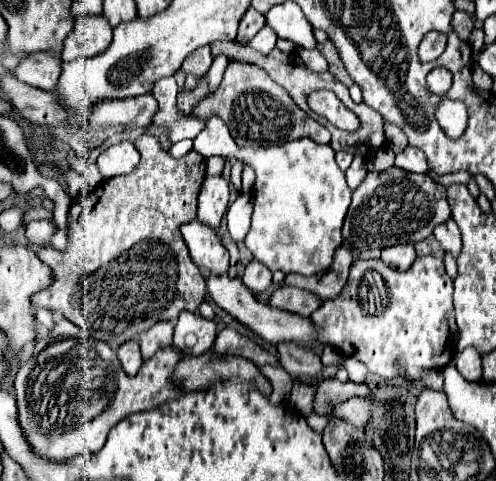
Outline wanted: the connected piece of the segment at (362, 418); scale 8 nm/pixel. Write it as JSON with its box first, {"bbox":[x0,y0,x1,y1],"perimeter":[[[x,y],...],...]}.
{"bbox":[330,398,372,428],"perimeter":[[[352,398],[352,400],[340,404],[330,416],[342,416],[350,424],[354,424],[358,428],[364,428],[368,418],[370,418],[370,408],[372,408],[370,400],[366,400],[366,398]]]}

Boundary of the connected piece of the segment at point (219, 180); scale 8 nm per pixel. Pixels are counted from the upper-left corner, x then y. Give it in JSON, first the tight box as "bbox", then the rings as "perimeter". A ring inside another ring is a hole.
{"bbox":[198,176,228,228],"perimeter":[[[206,176],[198,198],[198,220],[218,228],[228,208],[228,182],[222,176]]]}

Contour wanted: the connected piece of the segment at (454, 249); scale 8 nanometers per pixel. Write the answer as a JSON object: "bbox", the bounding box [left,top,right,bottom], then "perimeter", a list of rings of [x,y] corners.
{"bbox":[434,218,462,256],"perimeter":[[[448,218],[444,224],[440,224],[438,228],[434,228],[434,236],[436,236],[436,240],[442,244],[442,248],[446,252],[450,252],[452,256],[458,256],[460,254],[462,240],[460,240],[458,226],[454,224],[452,218]]]}

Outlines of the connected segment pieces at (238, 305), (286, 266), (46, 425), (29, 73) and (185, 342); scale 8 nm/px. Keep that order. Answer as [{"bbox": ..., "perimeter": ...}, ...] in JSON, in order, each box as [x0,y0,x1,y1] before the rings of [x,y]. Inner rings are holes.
[{"bbox":[206,274,314,346],"perimeter":[[[210,274],[208,280],[206,280],[206,284],[208,284],[210,298],[226,314],[230,314],[234,320],[238,320],[240,324],[244,324],[250,332],[254,332],[262,340],[266,340],[270,344],[282,342],[282,340],[290,340],[290,342],[304,344],[304,346],[312,346],[314,344],[314,324],[310,324],[308,318],[292,314],[292,312],[282,312],[278,308],[272,308],[270,304],[258,302],[256,296],[238,278],[228,278],[228,274]]]},{"bbox":[194,116,350,276],"perimeter":[[[212,116],[202,132],[194,139],[194,149],[203,150],[204,157],[223,156],[242,160],[244,164],[256,170],[256,184],[252,194],[252,228],[244,240],[246,248],[252,252],[254,260],[262,262],[272,272],[280,270],[284,274],[302,274],[312,276],[318,272],[326,272],[332,266],[332,258],[336,248],[342,246],[342,224],[350,206],[350,194],[344,180],[344,172],[338,168],[334,160],[334,150],[326,144],[318,144],[314,140],[294,140],[284,146],[272,148],[239,147],[230,134],[230,130],[218,116]]]},{"bbox":[14,324,184,462],"perimeter":[[[74,324],[62,330],[36,340],[34,354],[20,364],[14,380],[18,424],[36,456],[66,462],[80,454],[96,454],[104,446],[108,432],[120,420],[184,394],[174,388],[170,380],[170,370],[174,370],[174,364],[182,356],[174,346],[156,352],[144,362],[140,372],[130,378],[108,344],[94,340]],[[52,370],[54,378],[50,378]]]},{"bbox":[14,52,62,90],"perimeter":[[[38,52],[28,54],[20,60],[20,64],[14,68],[14,78],[40,90],[54,90],[60,72],[62,72],[60,58],[50,56],[48,52]]]},{"bbox":[174,312,216,356],"perimeter":[[[182,312],[174,328],[174,346],[182,354],[200,356],[208,352],[216,338],[216,322],[204,320],[198,314]]]}]

